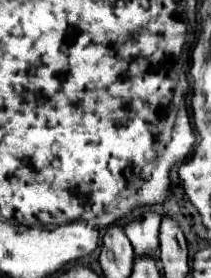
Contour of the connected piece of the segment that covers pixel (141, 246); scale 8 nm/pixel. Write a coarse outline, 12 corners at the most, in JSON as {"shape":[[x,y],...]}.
{"shape":[[145,213],[125,229],[135,255],[159,255],[161,217]]}

